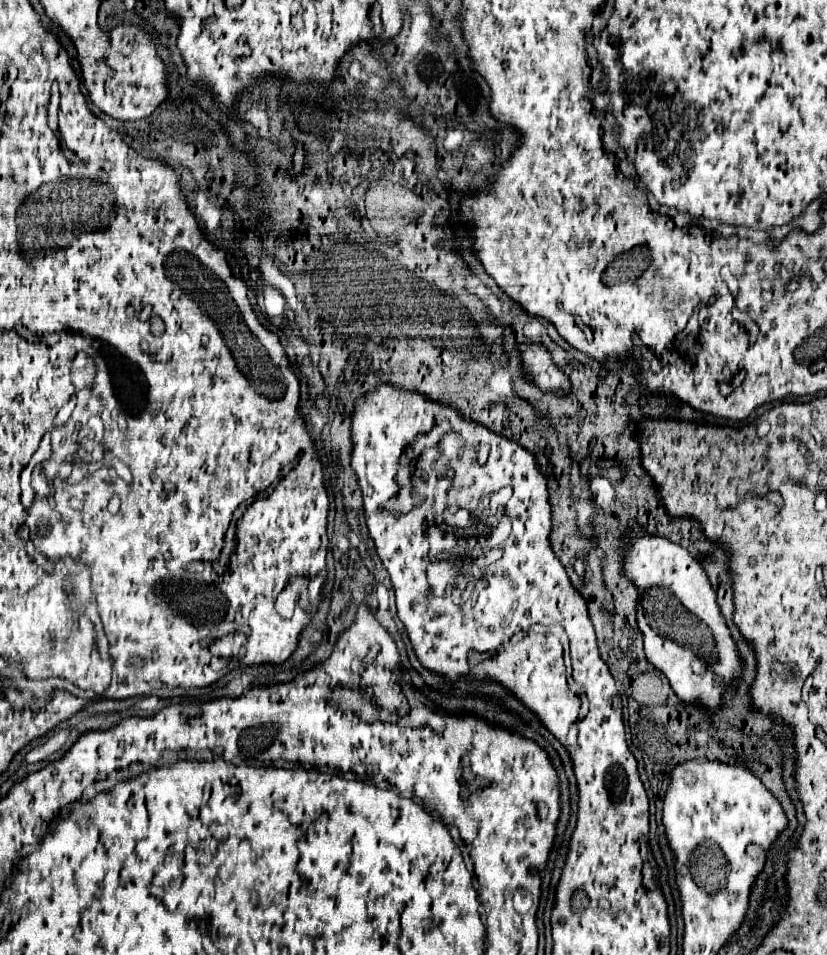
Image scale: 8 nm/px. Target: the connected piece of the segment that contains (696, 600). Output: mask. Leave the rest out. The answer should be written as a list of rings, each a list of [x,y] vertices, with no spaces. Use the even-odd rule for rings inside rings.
[[[634,525],[626,531],[628,537],[628,555],[626,555],[626,575],[640,589],[638,601],[638,627],[644,635],[646,659],[666,675],[670,687],[682,703],[696,705],[708,717],[720,715],[724,709],[726,695],[738,695],[738,683],[744,675],[744,663],[738,651],[738,643],[730,635],[730,627],[720,613],[716,603],[716,591],[702,569],[702,565],[680,545],[674,545],[668,539],[648,535],[640,525]]]

